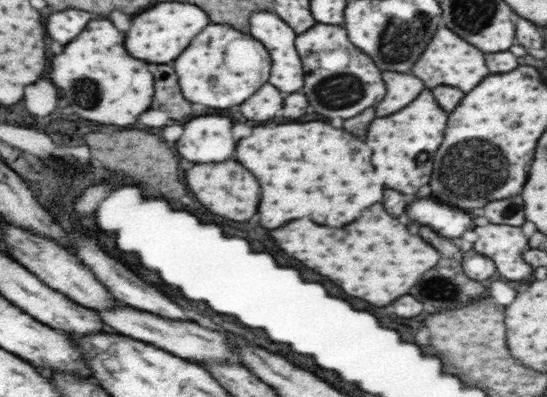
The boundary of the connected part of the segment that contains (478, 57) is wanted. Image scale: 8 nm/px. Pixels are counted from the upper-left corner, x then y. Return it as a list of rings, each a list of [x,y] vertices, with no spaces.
[[[440,27],[440,31],[436,31],[436,37],[432,37],[432,45],[428,45],[428,49],[424,51],[424,57],[416,61],[416,69],[412,69],[412,75],[418,77],[428,89],[436,85],[452,85],[466,93],[474,89],[474,85],[480,83],[482,77],[488,75],[488,69],[484,65],[482,53],[476,47],[454,35],[450,29]]]

